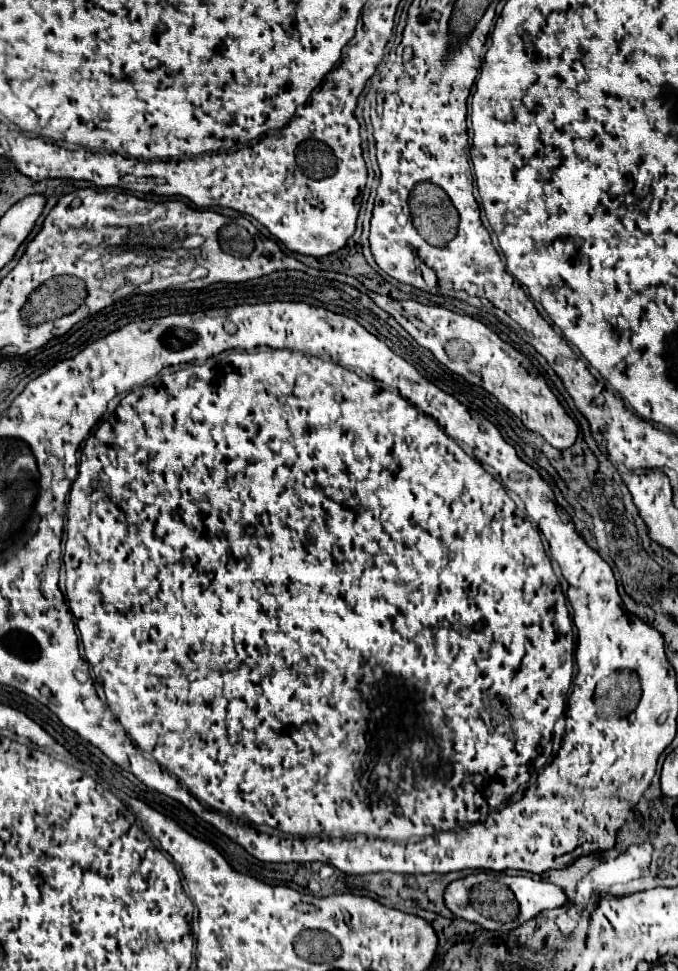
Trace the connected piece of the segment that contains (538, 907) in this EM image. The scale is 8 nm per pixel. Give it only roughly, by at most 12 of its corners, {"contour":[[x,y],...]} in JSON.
{"contour":[[474,873],[444,903],[488,931],[510,931],[564,905],[552,883]]}

